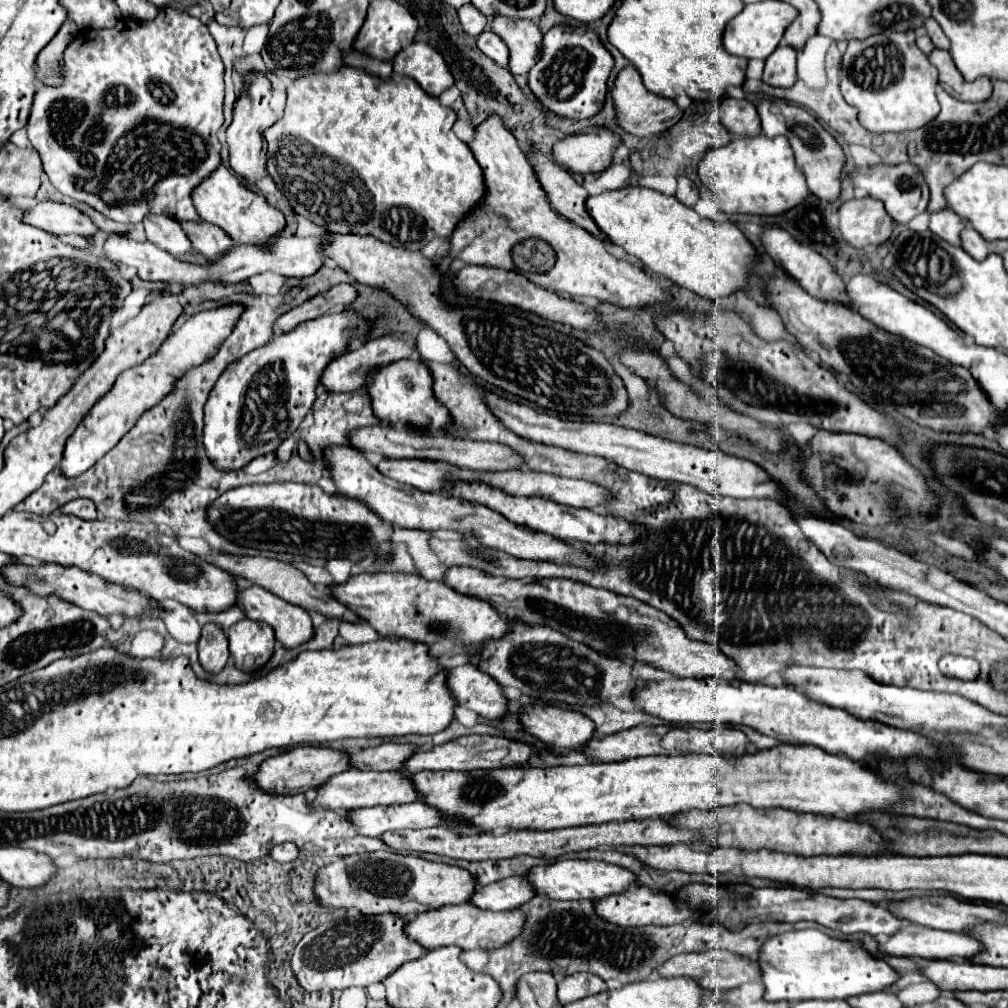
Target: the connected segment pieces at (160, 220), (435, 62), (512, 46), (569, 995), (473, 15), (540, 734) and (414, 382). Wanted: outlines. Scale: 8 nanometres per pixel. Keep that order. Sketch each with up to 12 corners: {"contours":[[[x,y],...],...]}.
{"contours":[[[143,218],[147,240],[173,256],[193,252],[177,220]],[[427,44],[395,56],[399,74],[429,96],[453,86],[443,56]],[[493,16],[491,30],[509,48],[513,74],[527,74],[541,50],[529,18]],[[589,972],[565,976],[557,984],[557,998],[567,1004],[607,990]],[[473,6],[457,10],[459,22],[469,36],[479,36],[487,18]],[[529,706],[519,718],[531,736],[583,752],[595,732],[567,708]],[[421,360],[373,372],[373,410],[391,426],[431,432],[451,418]]]}

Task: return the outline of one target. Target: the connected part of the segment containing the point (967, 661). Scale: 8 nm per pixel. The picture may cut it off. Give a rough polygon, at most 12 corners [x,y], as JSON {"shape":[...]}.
{"shape":[[949,656],[939,662],[943,674],[971,680],[979,664],[965,656]]}

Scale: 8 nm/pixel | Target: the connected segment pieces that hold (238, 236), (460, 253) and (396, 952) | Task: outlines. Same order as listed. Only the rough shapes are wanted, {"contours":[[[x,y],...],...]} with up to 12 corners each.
{"contours":[[[223,164],[193,188],[199,218],[263,244],[283,214]],[[497,114],[471,148],[487,196],[431,258],[517,270],[545,240],[537,286],[619,308],[671,300],[659,280],[561,218]],[[403,918],[327,922],[295,948],[303,990],[381,982],[425,948]]]}

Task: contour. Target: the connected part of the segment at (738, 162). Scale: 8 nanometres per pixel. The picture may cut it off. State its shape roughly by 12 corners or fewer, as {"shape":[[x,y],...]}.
{"shape":[[785,136],[731,140],[699,162],[727,214],[775,216],[809,192]]}

